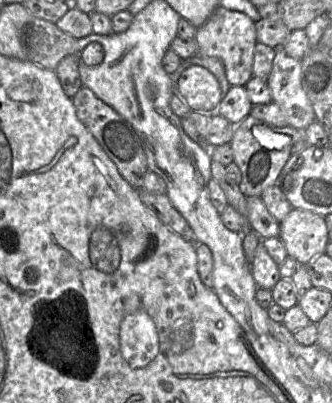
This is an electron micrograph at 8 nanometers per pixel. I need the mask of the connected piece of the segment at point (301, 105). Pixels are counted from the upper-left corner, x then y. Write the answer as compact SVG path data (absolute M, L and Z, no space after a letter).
M276 49L267 85L271 99L285 112L287 124L305 130L316 121L313 107L302 87L301 60Z

